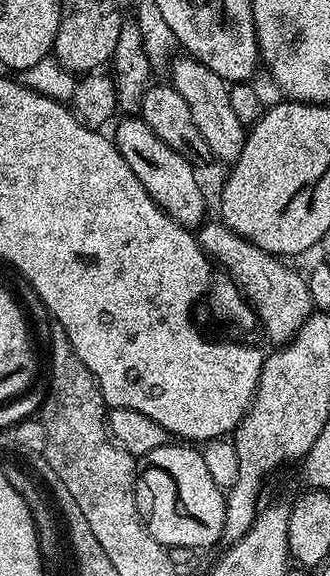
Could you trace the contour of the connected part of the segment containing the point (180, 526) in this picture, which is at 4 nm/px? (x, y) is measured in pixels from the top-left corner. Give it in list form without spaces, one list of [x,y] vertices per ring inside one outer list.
[[[168,443],[145,454],[135,478],[135,502],[139,508],[139,516],[143,518],[143,524],[147,526],[153,539],[168,547],[189,547],[202,551],[217,544],[223,537],[227,498],[224,490],[219,490],[206,459],[195,449],[198,448],[187,443]]]

